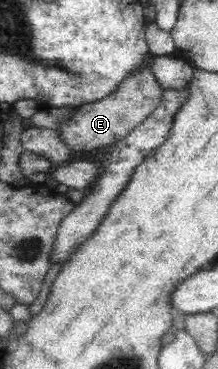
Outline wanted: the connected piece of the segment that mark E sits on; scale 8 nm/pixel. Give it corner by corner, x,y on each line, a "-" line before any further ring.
149,53
144,68
128,76
120,88
98,102
90,103
76,107
74,114
70,118
63,120
60,126
55,129
59,139
73,153
94,154
100,148
108,148
108,145
122,140
132,132
132,128
142,124
145,118
151,116
160,105
163,92
160,90
158,83
154,80
152,73
149,71
149,62
152,55

